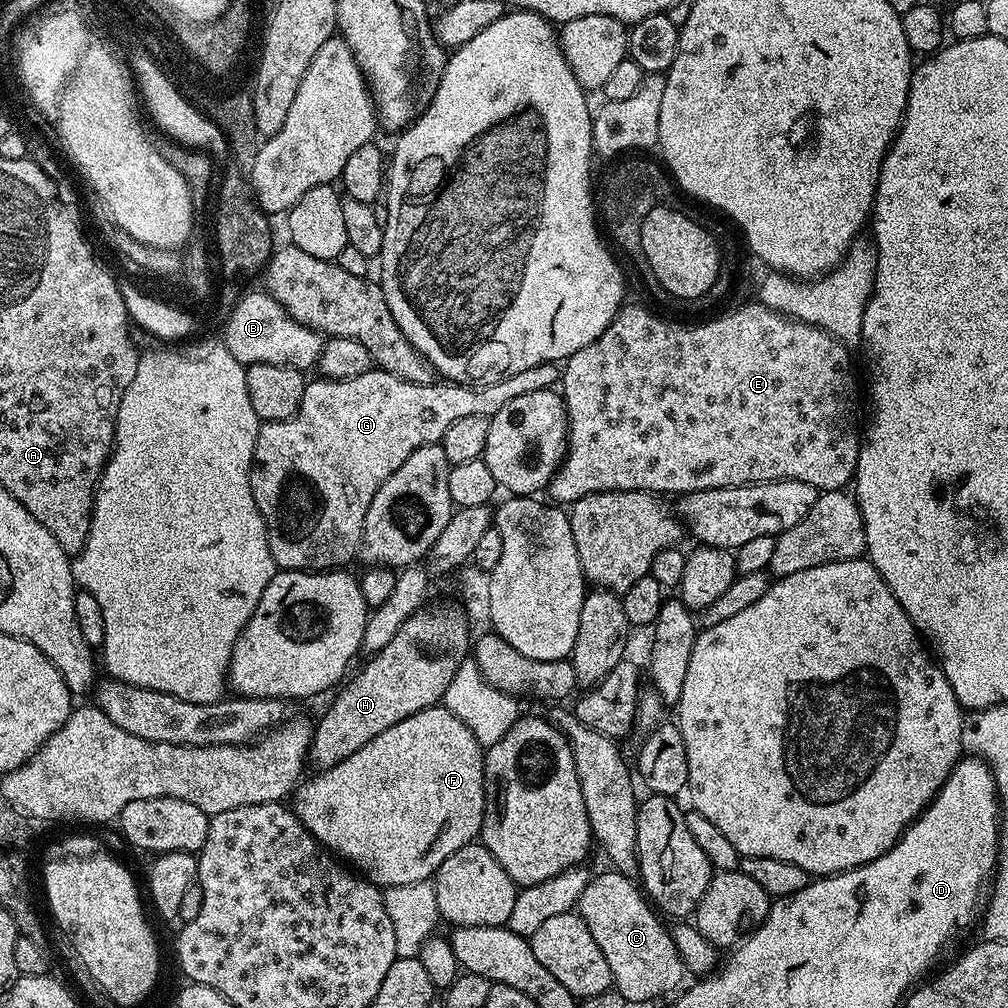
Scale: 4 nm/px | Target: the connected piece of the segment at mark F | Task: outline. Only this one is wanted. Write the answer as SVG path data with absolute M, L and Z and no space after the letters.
M443 706L418 710L418 714L410 714L410 718L402 718L402 722L398 722L398 726L390 726L390 730L382 730L382 734L378 734L378 738L370 738L370 742L366 742L366 746L362 746L362 750L354 750L354 754L350 754L350 758L338 762L338 766L317 771L315 773L317 776L310 777L311 775L309 775L295 789L294 811L296 817L304 823L306 830L315 840L320 841L329 852L335 854L341 861L347 862L364 879L372 881L381 889L431 881L435 877L436 871L442 866L442 862L446 862L446 858L450 858L450 854L462 850L462 846L473 843L480 835L486 806L484 754L485 749L480 747L478 738L474 738L474 734L470 734L470 730L466 730L466 722L454 718L454 714L450 714L450 710L446 710Z

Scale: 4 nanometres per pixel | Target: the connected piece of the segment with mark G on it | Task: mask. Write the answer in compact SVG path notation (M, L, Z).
M555 363L539 364L510 378L502 378L502 382L483 386L402 382L402 378L394 378L394 374L379 370L345 380L315 379L305 383L302 402L296 413L285 420L261 423L254 442L250 490L266 522L270 554L280 570L326 572L348 566L352 559L357 559L366 510L370 510L374 494L378 494L382 482L386 482L386 478L390 478L390 474L394 474L394 470L398 470L418 446L441 443L446 430L450 430L458 418L491 418L506 406L506 402L514 402L514 398L522 398L522 394L555 389L561 383L562 372Z

